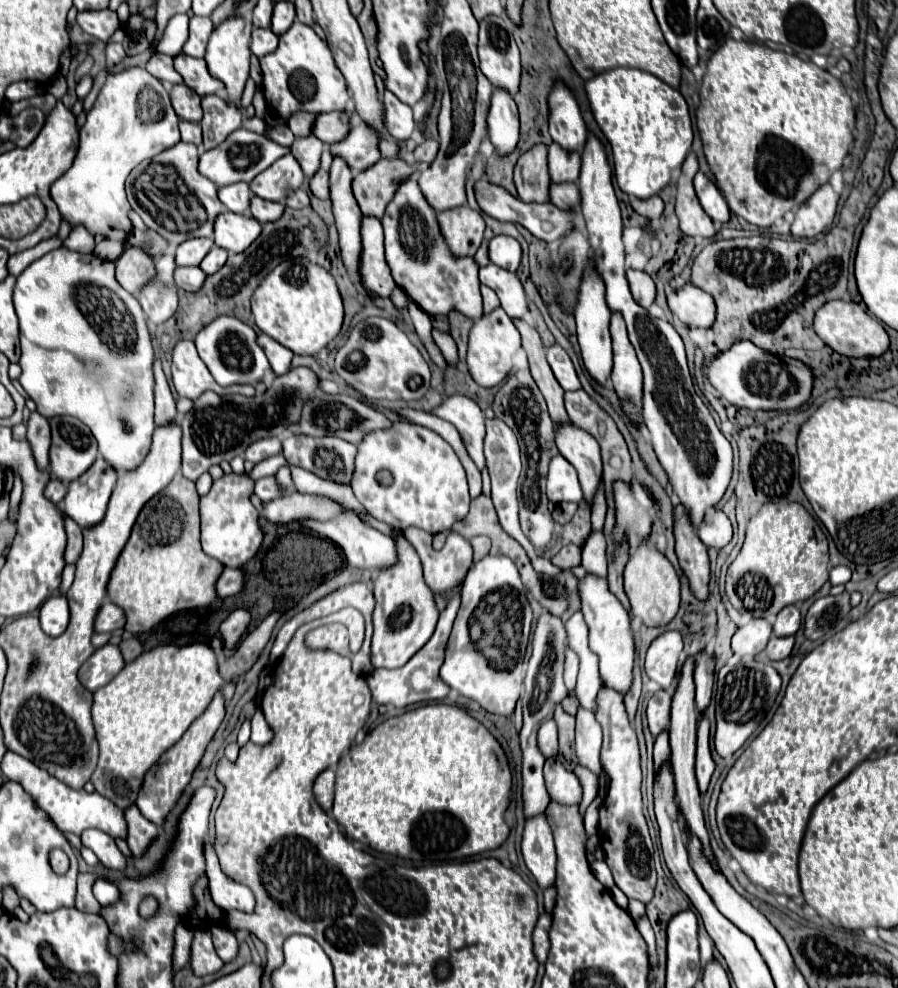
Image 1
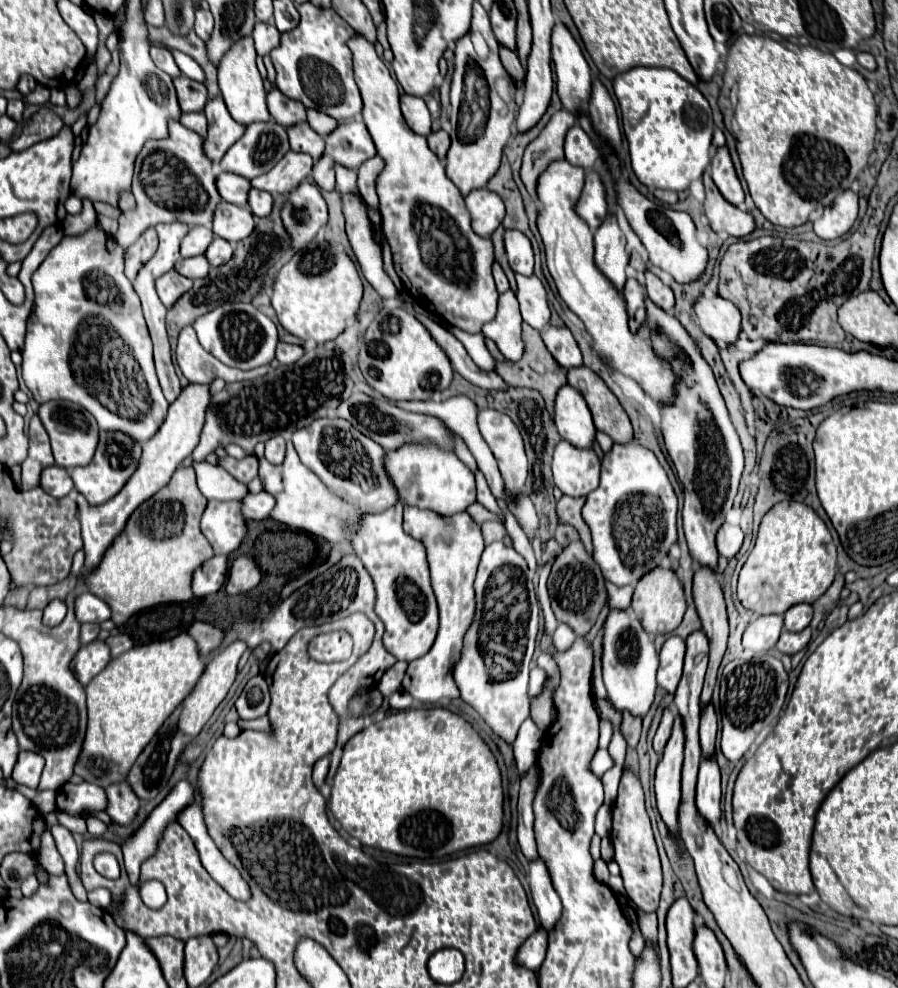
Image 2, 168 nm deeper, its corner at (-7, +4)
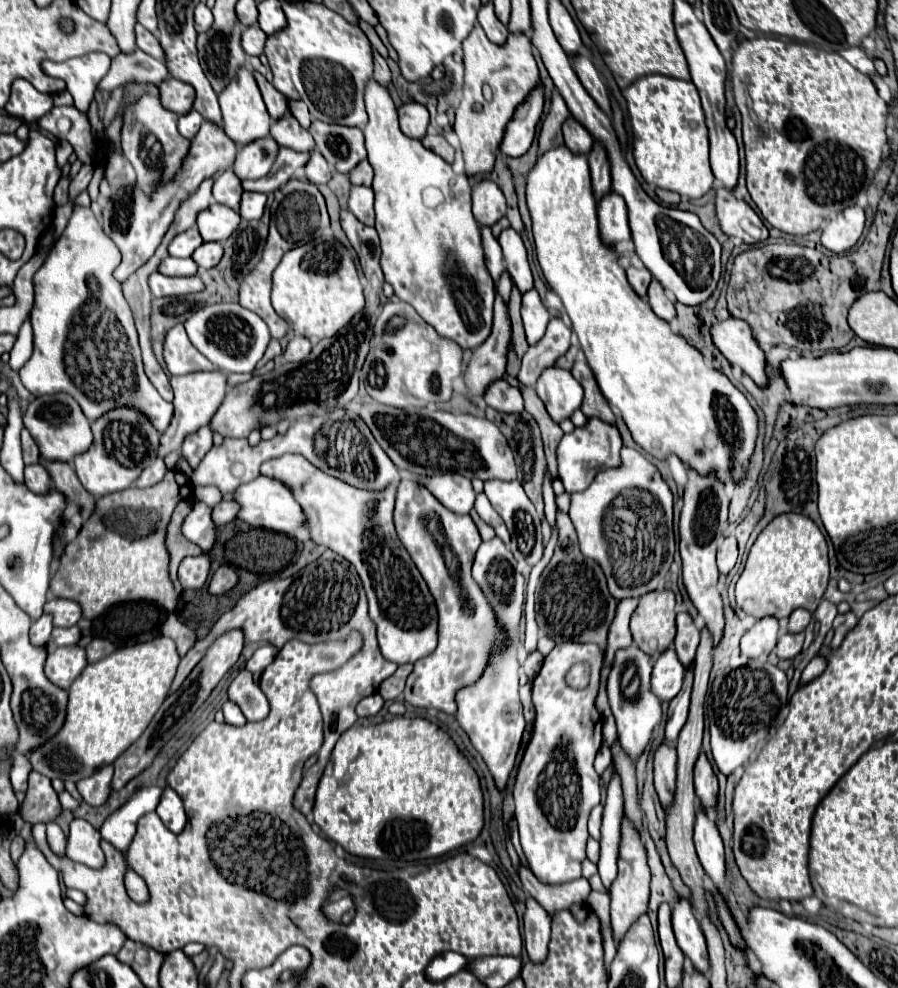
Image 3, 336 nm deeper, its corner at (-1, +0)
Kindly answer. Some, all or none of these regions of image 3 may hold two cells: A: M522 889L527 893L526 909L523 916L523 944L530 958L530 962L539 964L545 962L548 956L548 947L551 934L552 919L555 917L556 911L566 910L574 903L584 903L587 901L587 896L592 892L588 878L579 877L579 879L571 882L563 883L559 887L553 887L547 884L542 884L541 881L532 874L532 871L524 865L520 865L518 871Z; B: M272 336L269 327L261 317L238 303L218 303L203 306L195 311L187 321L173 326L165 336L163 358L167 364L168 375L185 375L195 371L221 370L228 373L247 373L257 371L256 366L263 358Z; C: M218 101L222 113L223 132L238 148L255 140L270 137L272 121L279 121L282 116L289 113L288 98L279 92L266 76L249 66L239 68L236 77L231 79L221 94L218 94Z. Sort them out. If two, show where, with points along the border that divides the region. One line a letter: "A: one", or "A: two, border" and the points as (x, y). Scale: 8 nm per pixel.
A: two, border (528, 897), (532, 897), (551, 919)
B: two, border (184, 323), (183, 327), (188, 339), (216, 368)
C: two, border (251, 69), (263, 104), (272, 120)

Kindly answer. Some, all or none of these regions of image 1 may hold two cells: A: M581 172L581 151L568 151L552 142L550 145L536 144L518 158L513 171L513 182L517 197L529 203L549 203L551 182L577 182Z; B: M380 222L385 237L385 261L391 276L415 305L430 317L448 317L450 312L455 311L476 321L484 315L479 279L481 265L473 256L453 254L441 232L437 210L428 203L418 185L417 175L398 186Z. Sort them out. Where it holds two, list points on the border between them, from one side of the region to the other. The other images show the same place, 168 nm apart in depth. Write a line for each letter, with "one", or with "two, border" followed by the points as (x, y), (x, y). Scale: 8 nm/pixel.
A: two, border (549, 145), (547, 166), (551, 181)
B: one

